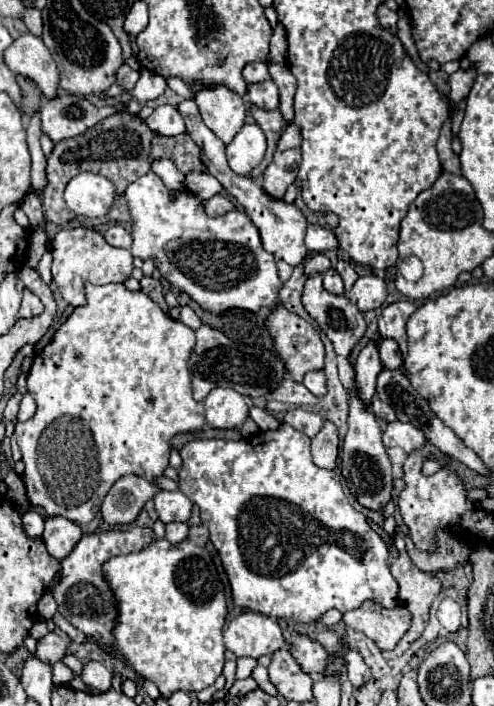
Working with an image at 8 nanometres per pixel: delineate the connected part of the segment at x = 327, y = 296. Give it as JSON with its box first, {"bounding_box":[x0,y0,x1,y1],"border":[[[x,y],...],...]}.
{"bounding_box":[302,274,366,358],"border":[[[322,274],[308,276],[306,286],[302,290],[302,304],[304,304],[306,312],[316,320],[320,330],[328,336],[328,340],[334,344],[336,354],[348,358],[352,354],[356,342],[366,332],[366,322],[362,318],[362,312],[346,296],[336,296],[336,294],[326,292],[326,288],[322,286]]]}

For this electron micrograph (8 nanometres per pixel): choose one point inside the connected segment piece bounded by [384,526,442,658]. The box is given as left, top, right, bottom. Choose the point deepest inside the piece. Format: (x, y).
(418, 589)

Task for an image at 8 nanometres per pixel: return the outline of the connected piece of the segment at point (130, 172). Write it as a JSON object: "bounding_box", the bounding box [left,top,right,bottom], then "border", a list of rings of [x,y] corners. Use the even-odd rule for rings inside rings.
{"bounding_box":[42,112,206,226],"border":[[[128,112],[112,114],[110,118],[102,120],[98,126],[86,130],[84,134],[78,134],[78,138],[68,138],[68,140],[56,142],[52,154],[48,156],[48,168],[46,168],[48,186],[42,192],[44,218],[58,226],[66,226],[74,218],[78,218],[76,214],[72,214],[68,210],[62,194],[64,194],[66,182],[72,176],[80,174],[82,170],[104,174],[106,178],[110,178],[120,196],[130,182],[134,182],[136,178],[146,174],[150,170],[152,162],[160,160],[160,158],[172,160],[182,174],[206,172],[206,168],[202,166],[202,160],[200,160],[200,148],[194,144],[194,140],[188,136],[188,132],[166,138],[166,136],[154,134],[138,116],[132,116]]]}

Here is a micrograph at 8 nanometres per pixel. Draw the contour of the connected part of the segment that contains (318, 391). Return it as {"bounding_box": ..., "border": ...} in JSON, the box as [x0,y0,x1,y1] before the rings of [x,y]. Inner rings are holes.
{"bounding_box":[304,370,326,396],"border":[[[322,370],[320,372],[308,372],[304,376],[304,386],[316,396],[324,396],[326,394],[326,376],[324,376],[324,372]]]}

